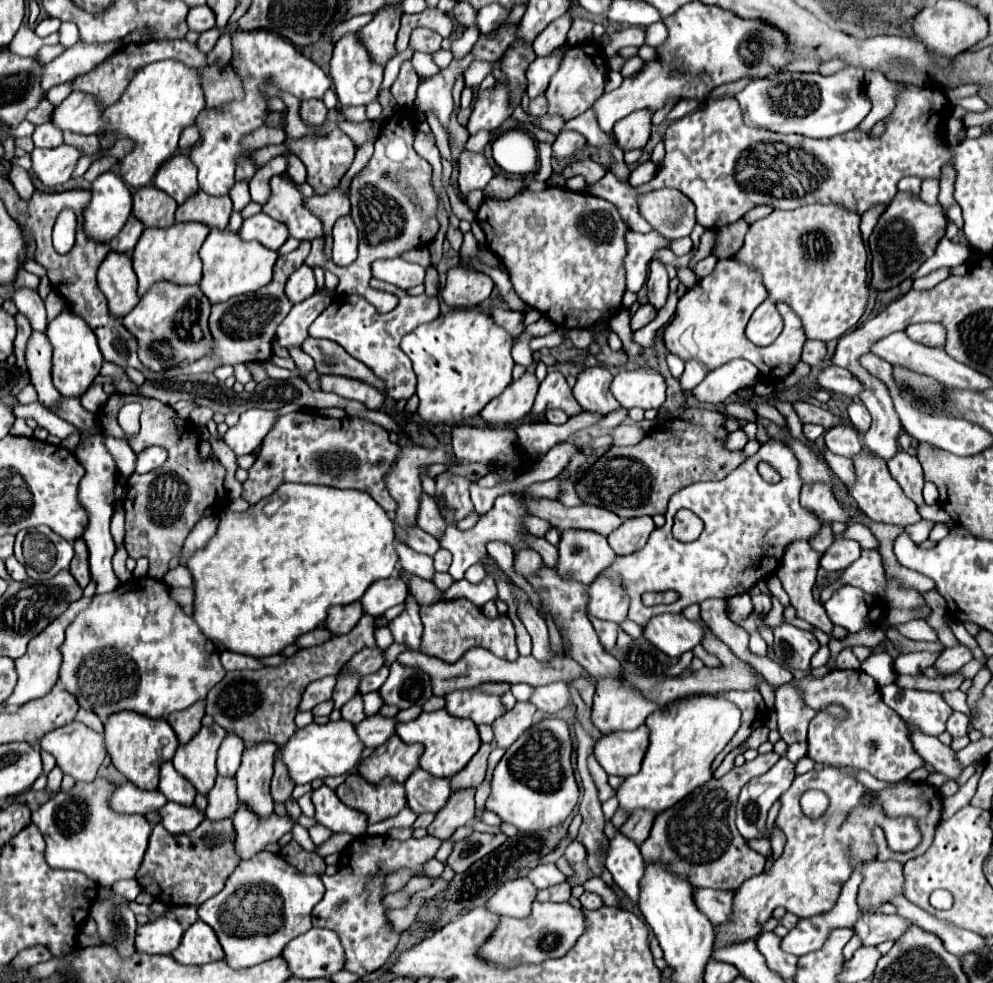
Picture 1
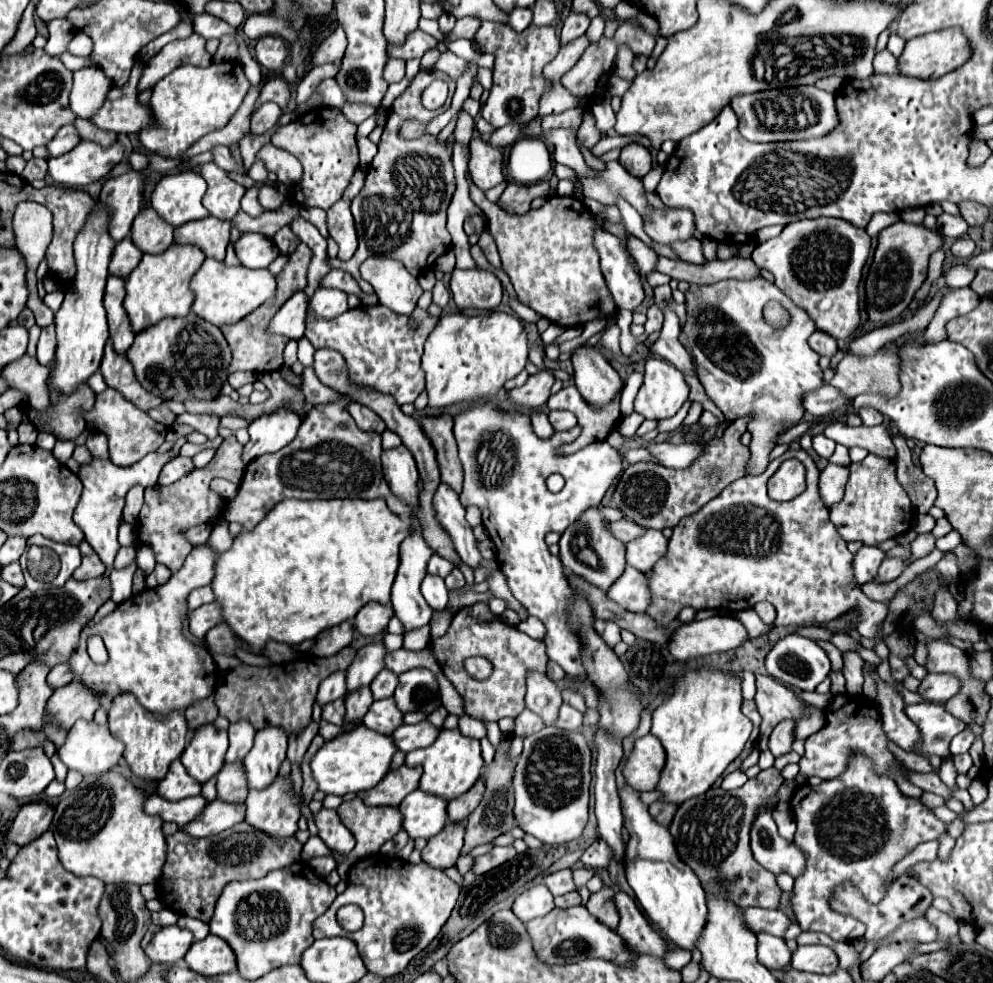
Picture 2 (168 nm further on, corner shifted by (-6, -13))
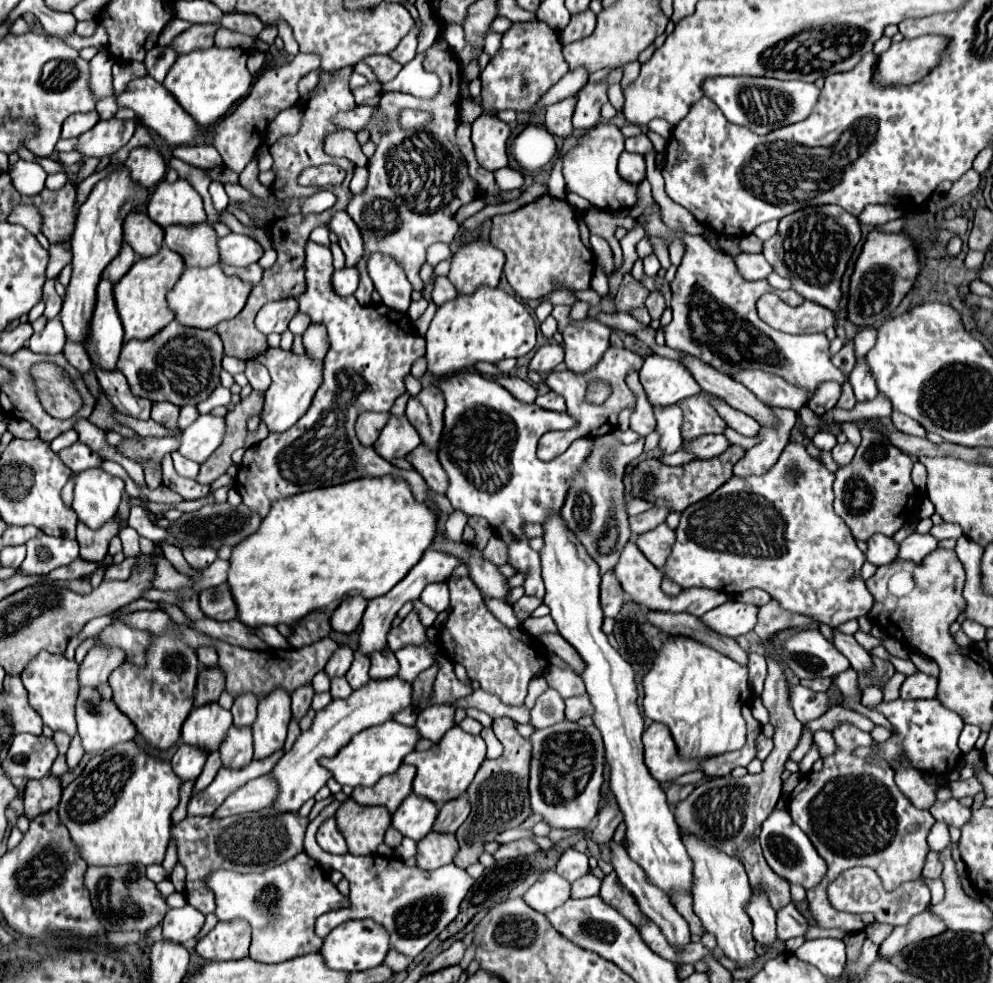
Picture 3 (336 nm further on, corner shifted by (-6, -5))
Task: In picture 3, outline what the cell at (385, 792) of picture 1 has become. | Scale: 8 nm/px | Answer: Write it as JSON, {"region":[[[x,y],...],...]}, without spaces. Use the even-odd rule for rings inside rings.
{"region":[[[348,797],[336,811],[336,823],[352,855],[370,855],[384,841],[384,833],[392,825],[392,815],[386,807],[358,805]]]}

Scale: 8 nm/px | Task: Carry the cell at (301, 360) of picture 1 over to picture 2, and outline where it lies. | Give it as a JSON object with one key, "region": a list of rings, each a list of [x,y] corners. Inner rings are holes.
{"region":[[[300,337],[300,339],[298,339],[298,359],[300,359],[300,363],[302,363],[304,367],[310,367],[310,365],[312,365],[314,351],[316,351],[316,349],[312,347],[312,343],[308,343],[306,337]]]}

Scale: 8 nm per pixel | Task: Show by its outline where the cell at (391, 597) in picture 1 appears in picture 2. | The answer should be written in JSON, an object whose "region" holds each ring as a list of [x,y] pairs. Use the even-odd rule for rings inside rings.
{"region":[[[366,603],[354,617],[352,627],[356,633],[364,637],[376,637],[386,631],[388,621],[392,619],[394,611],[390,605],[380,605],[380,603]]]}

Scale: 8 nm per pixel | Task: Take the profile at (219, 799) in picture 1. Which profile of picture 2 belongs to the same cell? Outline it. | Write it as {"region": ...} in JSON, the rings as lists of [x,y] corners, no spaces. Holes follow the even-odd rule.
{"region":[[[224,763],[218,773],[218,797],[228,803],[242,803],[248,795],[248,779],[242,763]]]}

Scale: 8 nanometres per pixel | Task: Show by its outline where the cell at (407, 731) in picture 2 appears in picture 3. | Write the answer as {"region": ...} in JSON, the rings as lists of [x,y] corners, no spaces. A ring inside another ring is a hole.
{"region":[[[432,705],[418,713],[416,731],[422,739],[430,739],[432,743],[438,743],[444,733],[454,727],[454,707],[450,705]]]}

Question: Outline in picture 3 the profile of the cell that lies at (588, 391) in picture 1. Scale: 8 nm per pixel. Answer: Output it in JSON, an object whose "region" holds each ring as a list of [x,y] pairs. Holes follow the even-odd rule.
{"region":[[[556,305],[552,317],[558,321],[558,331],[564,335],[568,369],[584,373],[596,367],[596,363],[604,357],[604,351],[608,351],[612,329],[594,319],[574,323],[568,319],[568,313],[568,305]]]}

